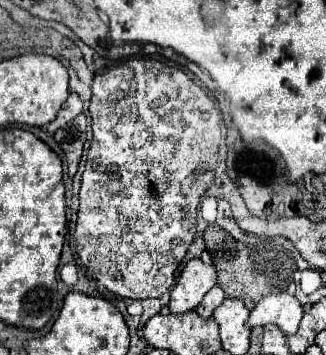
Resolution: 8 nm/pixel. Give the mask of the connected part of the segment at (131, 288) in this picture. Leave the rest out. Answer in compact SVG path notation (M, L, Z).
M129 59L113 69L107 69L103 73L97 73L93 79L93 95L89 113L93 119L93 141L89 147L81 191L79 191L79 219L73 233L73 241L77 247L77 255L91 273L93 279L97 279L101 285L105 285L111 293L125 297L125 299L151 299L161 297L165 291L171 289L175 281L175 271L185 257L191 241L195 239L195 219L197 219L197 207L205 195L205 191L213 185L215 177L215 163L219 157L219 141L221 141L221 115L215 109L213 99L207 95L207 91L187 73L181 69L169 67L155 59Z

